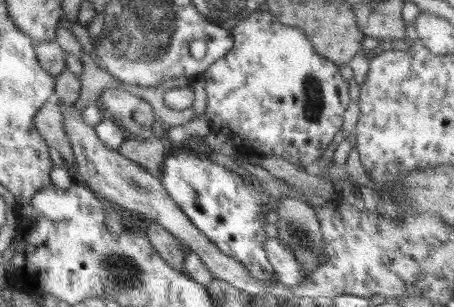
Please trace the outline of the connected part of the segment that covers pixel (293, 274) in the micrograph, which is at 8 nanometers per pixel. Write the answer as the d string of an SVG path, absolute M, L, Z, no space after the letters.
M267 237L264 242L264 249L268 261L276 273L275 280L289 287L295 287L304 282L308 272L296 259L294 250L287 248L282 240L279 240L278 237Z

